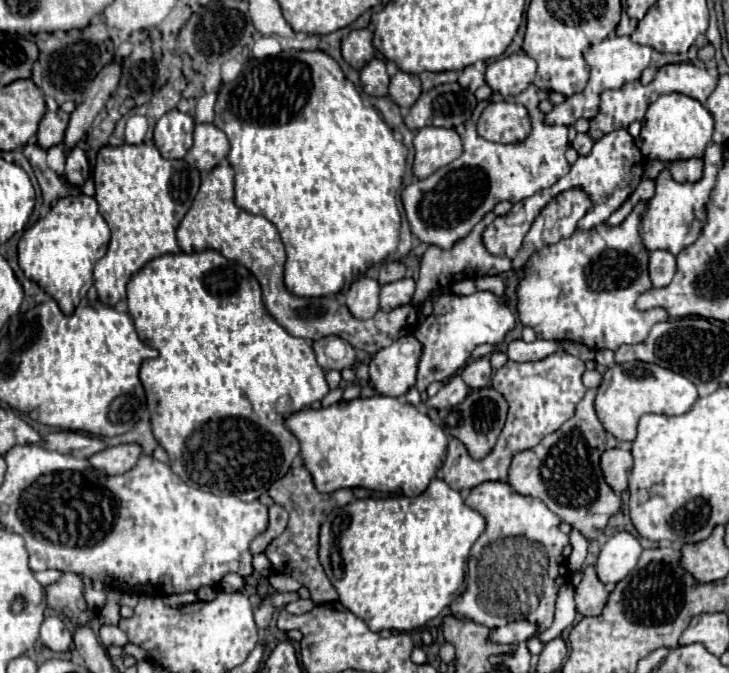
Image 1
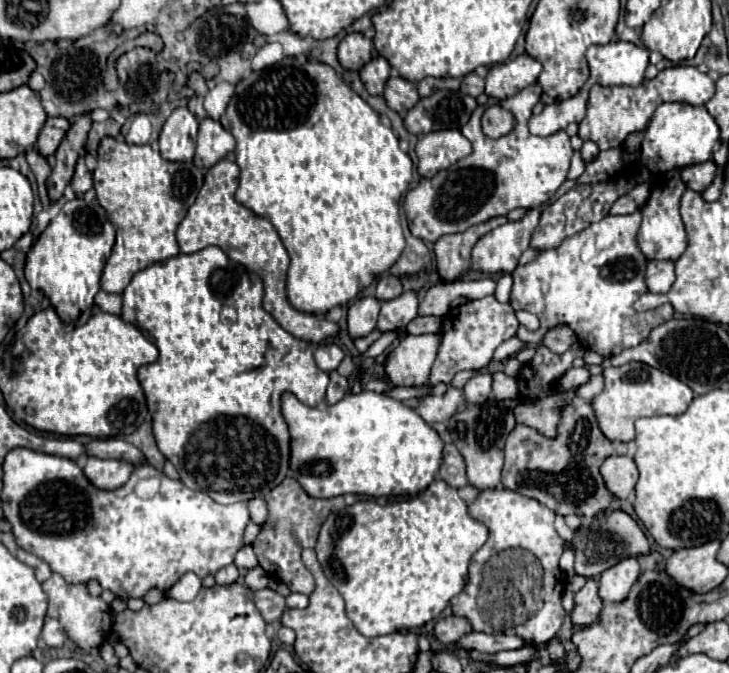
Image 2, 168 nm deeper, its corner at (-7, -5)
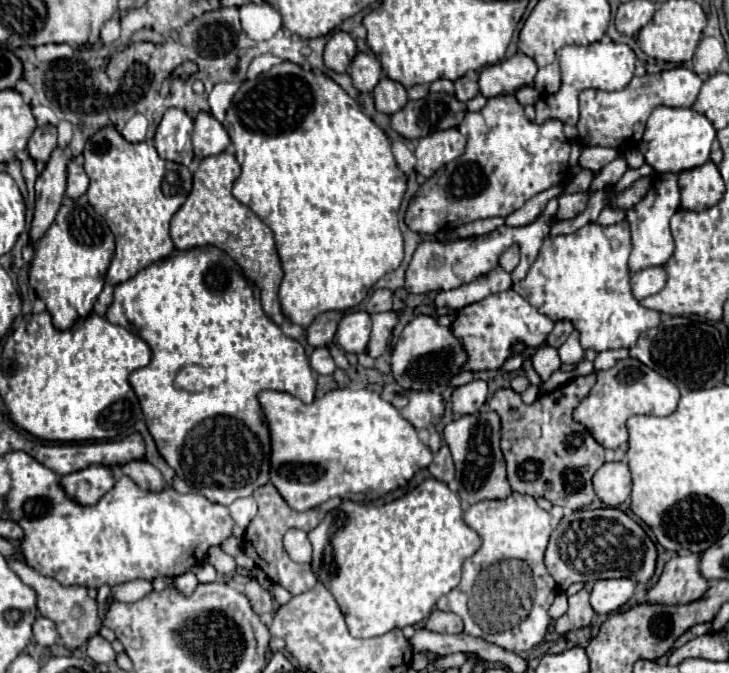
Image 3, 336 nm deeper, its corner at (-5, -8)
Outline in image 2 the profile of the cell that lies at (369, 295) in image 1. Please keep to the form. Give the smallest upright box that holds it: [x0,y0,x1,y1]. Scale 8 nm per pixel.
[347,297,379,339]

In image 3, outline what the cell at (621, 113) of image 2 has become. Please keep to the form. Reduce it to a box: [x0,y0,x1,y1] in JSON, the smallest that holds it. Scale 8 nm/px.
[577,66,703,148]

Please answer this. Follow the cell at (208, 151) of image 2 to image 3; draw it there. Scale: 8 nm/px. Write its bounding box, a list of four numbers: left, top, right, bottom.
[193,112,231,160]

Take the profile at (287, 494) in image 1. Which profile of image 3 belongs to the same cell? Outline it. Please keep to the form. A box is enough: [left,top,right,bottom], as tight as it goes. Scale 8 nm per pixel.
[245,484,341,596]

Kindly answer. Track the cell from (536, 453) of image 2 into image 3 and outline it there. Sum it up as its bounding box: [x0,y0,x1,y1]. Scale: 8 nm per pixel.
[489,348,629,510]

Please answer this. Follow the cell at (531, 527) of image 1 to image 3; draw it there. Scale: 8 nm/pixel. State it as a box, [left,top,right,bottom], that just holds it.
[437,492,557,654]

